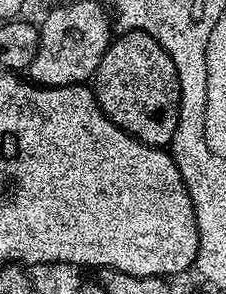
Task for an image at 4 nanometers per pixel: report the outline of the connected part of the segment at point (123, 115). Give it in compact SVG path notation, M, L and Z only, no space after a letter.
M125 30L113 37L90 85L96 103L118 128L147 146L171 147L180 115L180 81L174 60L154 36L141 30Z

